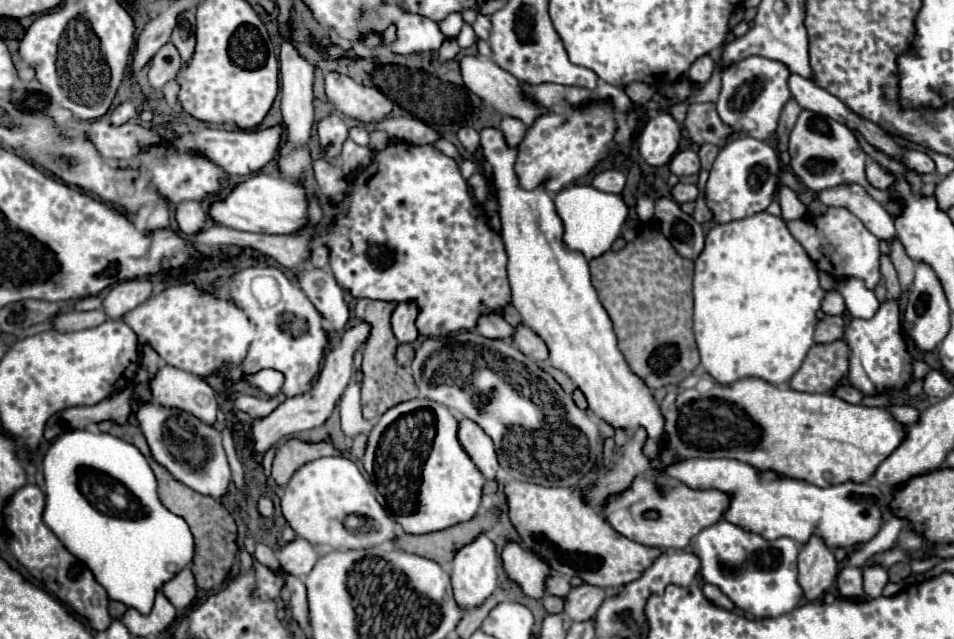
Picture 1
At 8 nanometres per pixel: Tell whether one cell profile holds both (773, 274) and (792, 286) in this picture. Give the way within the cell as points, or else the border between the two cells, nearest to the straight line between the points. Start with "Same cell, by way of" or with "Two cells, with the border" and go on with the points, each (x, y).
Same cell, by way of (782, 282)

